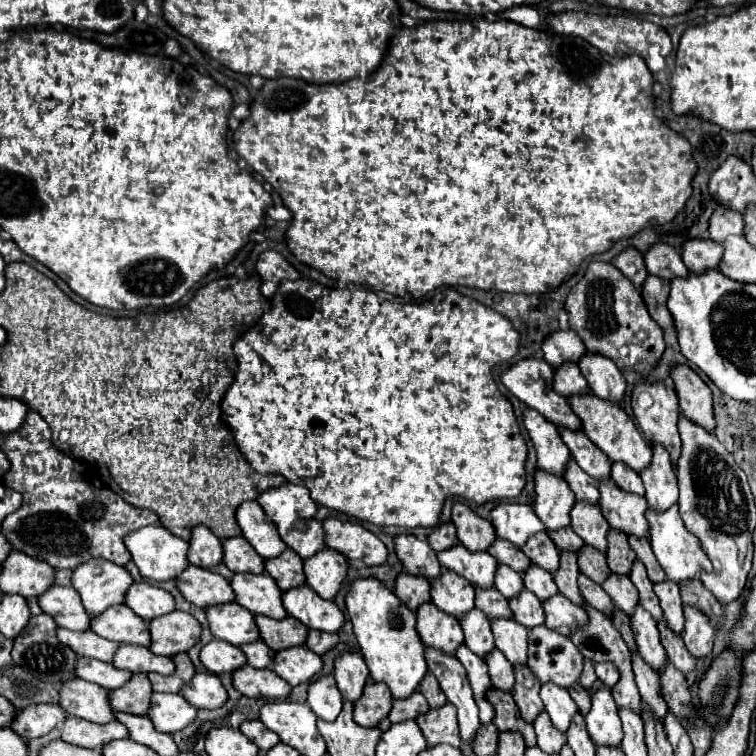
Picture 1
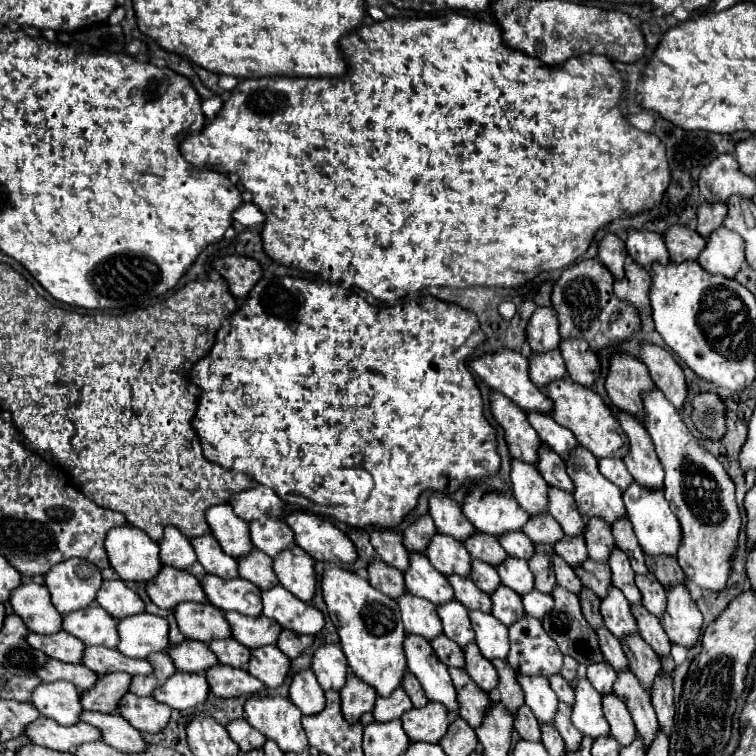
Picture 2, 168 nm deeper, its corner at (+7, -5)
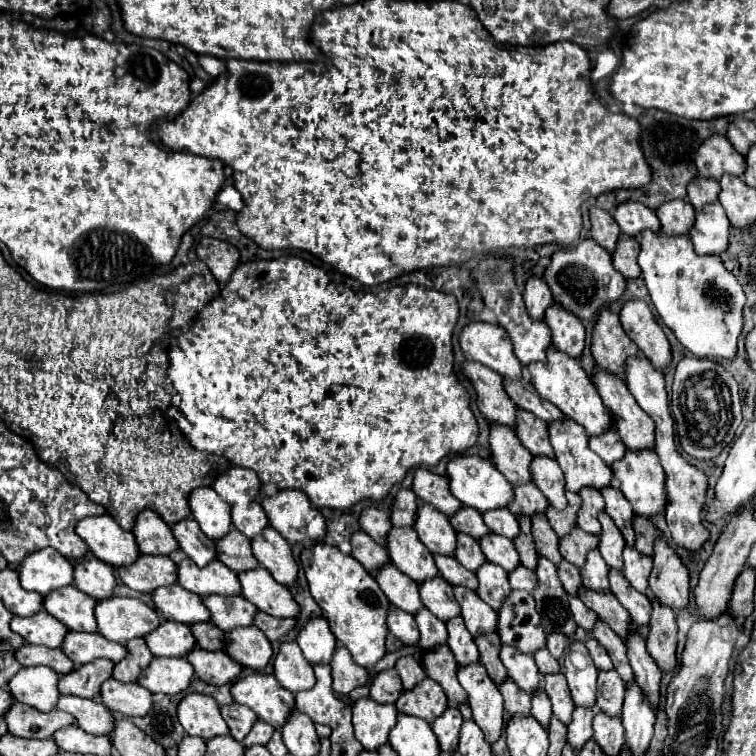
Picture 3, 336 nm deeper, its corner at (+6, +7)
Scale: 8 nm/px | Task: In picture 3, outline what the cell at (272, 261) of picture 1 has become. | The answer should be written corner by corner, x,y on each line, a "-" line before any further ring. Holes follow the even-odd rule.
209,236
201,238
199,244
195,244
195,254
207,264
219,284
225,284
225,280
229,280
229,272
233,272
233,268
239,264
239,252
235,246

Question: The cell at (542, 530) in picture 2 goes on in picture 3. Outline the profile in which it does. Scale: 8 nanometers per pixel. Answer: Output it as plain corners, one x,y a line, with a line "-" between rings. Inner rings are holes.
529,482
529,484
521,484
521,486
513,486
513,502
509,502
509,510
515,516
533,516
535,512
545,512
545,508
549,504
545,504
545,496
541,496
541,490

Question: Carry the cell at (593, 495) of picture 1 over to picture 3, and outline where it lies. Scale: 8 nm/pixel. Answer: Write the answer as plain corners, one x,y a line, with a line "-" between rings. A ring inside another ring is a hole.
517,408
517,426
515,432
521,440
521,444
531,452
531,454
545,454
553,458
553,448
549,444
547,436
547,424
537,418
535,414

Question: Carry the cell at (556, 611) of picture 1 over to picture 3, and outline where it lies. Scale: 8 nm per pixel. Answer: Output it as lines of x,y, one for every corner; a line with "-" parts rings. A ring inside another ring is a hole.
517,566
515,570
511,570
507,578
509,578
509,584
513,590
531,592
535,588
535,574
533,574
533,570
529,570
525,566

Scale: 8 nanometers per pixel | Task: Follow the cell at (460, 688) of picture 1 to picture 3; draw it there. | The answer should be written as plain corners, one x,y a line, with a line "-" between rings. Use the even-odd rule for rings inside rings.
389,606
389,612
387,612
387,628
405,646
413,646
413,644
419,642
417,624
415,624
413,616
409,616
407,612
401,612
397,606

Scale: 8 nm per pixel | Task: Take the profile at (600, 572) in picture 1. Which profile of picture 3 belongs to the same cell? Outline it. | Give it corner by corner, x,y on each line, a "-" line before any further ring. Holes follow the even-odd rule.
565,492
565,496
567,496
567,508
565,510
555,510
551,506
545,512
547,518
549,518
549,524
553,526
553,530
557,532
557,536
565,536
575,526
575,520
577,520
577,504
581,504
581,500
577,500
577,494

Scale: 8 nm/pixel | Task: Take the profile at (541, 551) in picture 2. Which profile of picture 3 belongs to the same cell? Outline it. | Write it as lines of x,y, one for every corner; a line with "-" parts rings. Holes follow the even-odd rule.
519,516
519,530
521,532
513,538
515,550
519,552
521,564
533,570
537,564
537,550
535,550
533,538
531,538
531,518
529,516

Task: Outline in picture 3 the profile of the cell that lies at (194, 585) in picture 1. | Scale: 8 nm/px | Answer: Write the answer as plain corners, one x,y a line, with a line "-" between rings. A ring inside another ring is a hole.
139,554
129,566
117,568
121,582
137,592
151,592
159,586
171,586
177,582
177,566
167,556

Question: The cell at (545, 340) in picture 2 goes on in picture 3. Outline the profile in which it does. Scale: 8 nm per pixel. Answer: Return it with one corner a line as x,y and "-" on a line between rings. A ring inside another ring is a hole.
531,276
531,278
527,280
523,298
525,298
527,312
529,312
535,320
543,320
545,308
547,308
549,304
553,304
553,294
549,292
549,286
545,284
543,278
537,278
537,276

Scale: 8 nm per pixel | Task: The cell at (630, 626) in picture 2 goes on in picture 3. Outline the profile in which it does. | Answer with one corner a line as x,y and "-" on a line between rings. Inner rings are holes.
589,550
585,564
579,568
581,572
581,582
585,588
591,590
609,590
609,580
607,580
607,570
609,566
605,564
605,560
601,558
599,550

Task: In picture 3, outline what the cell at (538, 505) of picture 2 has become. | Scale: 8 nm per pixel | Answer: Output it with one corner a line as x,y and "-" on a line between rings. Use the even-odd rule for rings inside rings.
491,424
489,448
491,448
491,462
511,484
531,482
529,476
531,452
523,448
513,428
503,424

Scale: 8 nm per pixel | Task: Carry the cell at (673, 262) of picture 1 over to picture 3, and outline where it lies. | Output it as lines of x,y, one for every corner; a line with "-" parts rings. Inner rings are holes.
623,202
623,204
619,204
613,212
613,218
619,224
621,232
625,232
629,236
639,236
639,232
645,230
645,228
649,228
653,232
661,230
661,224
659,224
655,212
649,210
641,202

